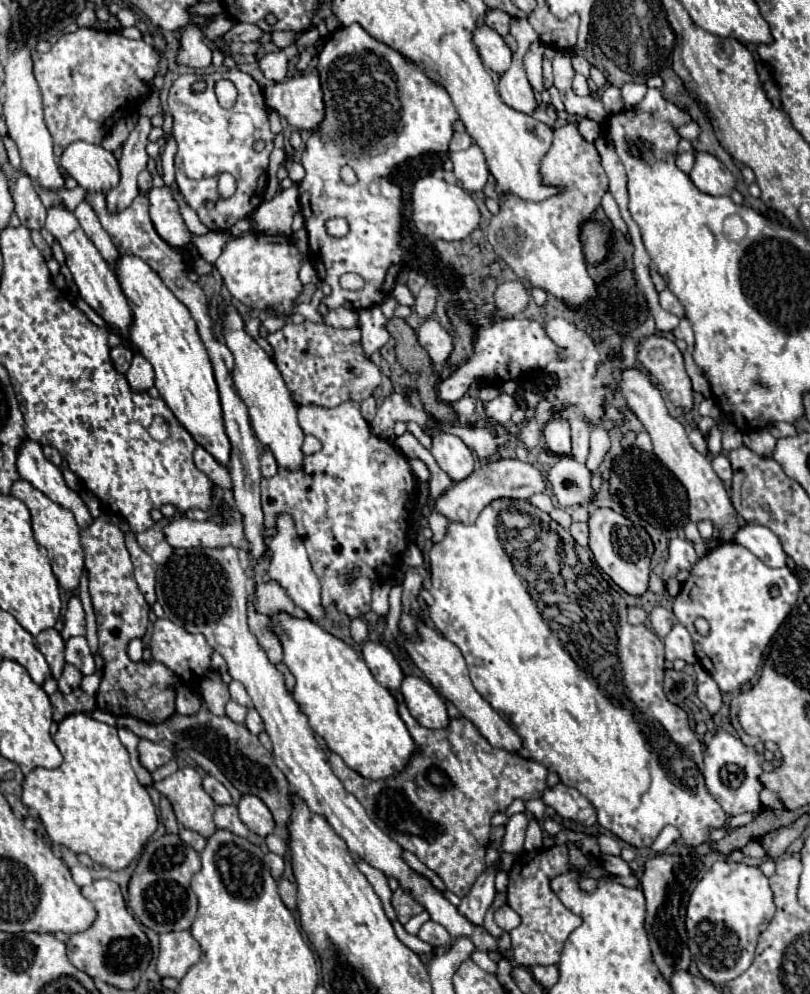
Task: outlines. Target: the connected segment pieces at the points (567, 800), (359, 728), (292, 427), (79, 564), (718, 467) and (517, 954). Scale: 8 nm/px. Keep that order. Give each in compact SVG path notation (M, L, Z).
M561 782L553 788L547 788L543 792L541 800L547 806L555 808L555 812L559 812L559 816L563 816L567 820L575 820L575 822L583 824L585 828L589 828L597 822L595 806L583 794L579 794L575 788L563 786Z
M283 612L271 614L271 618L277 622L271 630L281 640L283 664L291 670L291 674L297 680L295 688L293 688L293 698L299 704L301 712L307 716L313 732L323 736L329 750L339 754L349 768L353 768L355 772L359 772L365 778L381 780L381 778L389 778L395 772L403 770L407 758L415 752L415 742L409 736L405 722L399 718L395 698L391 696L391 692L387 688L383 688L373 678L367 664L363 662L363 658L359 658L359 654L353 650L353 646L349 646L345 640L325 632L311 618L295 618L295 616L283 614Z
M233 306L225 308L223 336L225 336L227 348L231 350L231 354L235 358L235 366L231 372L233 384L235 384L239 398L247 406L255 436L259 438L261 444L265 444L273 452L273 456L281 468L289 468L289 470L299 468L303 462L301 444L303 444L305 434L297 422L297 404L293 402L283 378L281 378L281 372L277 370L275 362L265 354L265 350L255 342L255 338L245 332L245 320L239 314L239 310Z
M15 480L13 486L11 486L11 494L15 498L19 498L21 502L25 502L25 506L29 508L35 540L49 552L53 574L57 576L59 586L75 592L79 588L79 578L81 578L81 572L83 572L85 564L83 564L83 548L81 548L81 542L79 542L79 526L77 526L73 514L67 508L63 508L61 504L47 498L37 488L33 488L27 480Z
M725 454L713 456L711 464L713 464L713 470L717 472L717 476L719 476L723 482L729 482L729 480L731 480L731 474L733 474L733 472L731 472L731 464L729 464L729 460L727 460Z
M567 846L539 848L533 852L523 852L515 858L509 870L507 888L507 904L521 916L521 924L515 930L511 930L515 964L525 968L537 964L557 964L565 940L575 928L581 926L581 918L575 916L569 908L565 908L549 886L551 878L555 878L561 872L567 872L569 868L571 866Z

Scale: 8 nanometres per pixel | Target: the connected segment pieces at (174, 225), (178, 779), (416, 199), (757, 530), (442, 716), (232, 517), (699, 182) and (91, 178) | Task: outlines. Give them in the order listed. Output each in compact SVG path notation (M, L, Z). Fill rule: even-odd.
M167 186L163 188L151 188L149 192L151 202L151 222L157 230L157 234L173 248L183 248L187 242L191 242L191 232L187 230L179 206L171 196L171 190Z
M181 768L175 774L153 782L153 788L161 792L173 806L177 822L209 838L217 828L213 824L213 812L217 804L201 786L201 774L195 768Z
M425 176L413 186L413 222L419 234L428 240L459 242L471 236L471 232L481 222L481 212L467 190L457 184L447 184L439 176Z
M747 524L743 530L737 532L735 540L747 550L751 550L757 558L761 558L771 568L781 568L787 564L787 554L779 538L765 526Z
M405 676L401 684L401 694L411 716L425 728L439 730L449 726L449 714L445 700L437 694L437 690L419 676Z
M229 508L225 514L213 514L205 522L189 520L189 518L173 518L165 526L165 540L173 548L225 548L235 546L249 552L245 532L243 532L243 516L239 510Z
M695 152L695 164L689 178L701 192L711 196L731 196L735 190L733 174L723 166L723 162L707 152Z
M73 142L59 158L59 164L87 192L107 192L119 184L117 158L103 146Z

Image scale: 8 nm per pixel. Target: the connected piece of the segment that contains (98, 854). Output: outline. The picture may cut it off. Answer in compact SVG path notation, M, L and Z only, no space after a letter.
M75 714L59 722L55 744L63 752L63 764L53 770L33 768L25 776L23 806L39 814L51 842L75 854L89 854L93 862L111 870L127 868L159 822L149 792L135 778L117 728Z

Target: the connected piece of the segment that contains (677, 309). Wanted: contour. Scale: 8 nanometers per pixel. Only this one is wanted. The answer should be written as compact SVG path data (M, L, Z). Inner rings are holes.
M665 290L665 292L659 294L659 304L661 304L661 308L665 308L665 310L671 312L671 314L675 314L677 318L685 318L683 306L679 304L679 300L677 300L669 290Z

